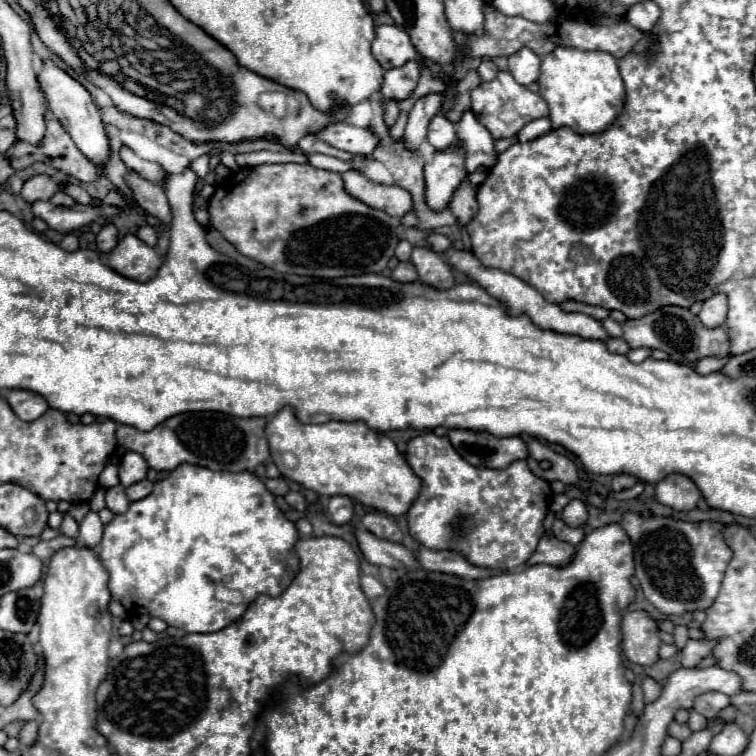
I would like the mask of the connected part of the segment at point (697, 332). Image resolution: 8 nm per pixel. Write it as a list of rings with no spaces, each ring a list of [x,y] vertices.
[[[667,305],[659,307],[657,311],[641,317],[641,319],[629,319],[623,323],[623,339],[631,345],[631,349],[637,347],[651,347],[661,349],[671,355],[673,361],[695,365],[703,357],[725,357],[729,355],[729,335],[725,325],[719,325],[715,329],[707,329],[697,315],[693,315],[689,309]]]

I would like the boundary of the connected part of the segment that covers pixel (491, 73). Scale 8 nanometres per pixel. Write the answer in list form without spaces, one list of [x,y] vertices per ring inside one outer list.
[[[485,59],[481,65],[479,65],[479,69],[477,69],[477,73],[479,73],[479,77],[483,79],[483,81],[493,81],[495,79],[495,75],[497,75],[497,67],[495,67],[495,63],[491,61],[491,59]]]

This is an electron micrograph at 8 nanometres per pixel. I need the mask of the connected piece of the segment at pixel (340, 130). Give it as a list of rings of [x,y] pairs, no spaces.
[[[331,123],[315,135],[319,141],[325,141],[337,149],[343,149],[351,155],[369,157],[379,145],[379,137],[367,127],[355,127],[349,123]]]

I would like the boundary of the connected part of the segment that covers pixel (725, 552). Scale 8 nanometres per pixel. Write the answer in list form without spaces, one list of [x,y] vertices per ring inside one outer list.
[[[627,511],[627,513],[623,513],[621,527],[629,535],[633,551],[635,551],[635,577],[641,583],[643,595],[653,603],[653,607],[657,611],[661,611],[663,615],[669,617],[669,615],[685,615],[685,613],[693,613],[693,611],[705,611],[713,605],[715,597],[719,595],[727,563],[733,557],[731,547],[727,545],[725,537],[723,537],[721,529],[725,525],[721,521],[693,523],[693,521],[679,521],[669,515],[643,517],[639,513]]]

